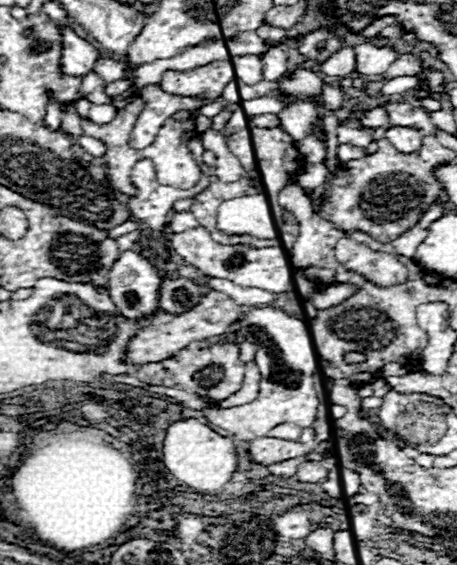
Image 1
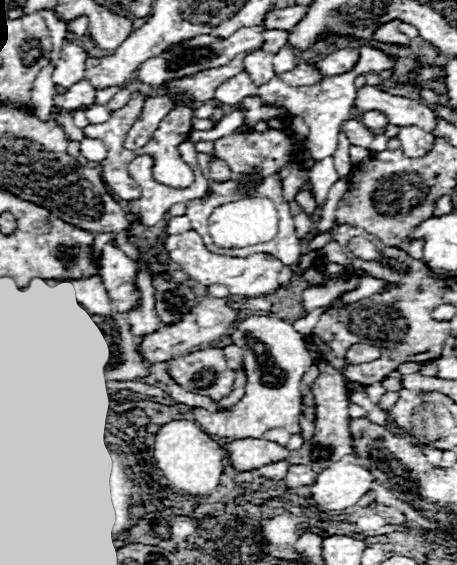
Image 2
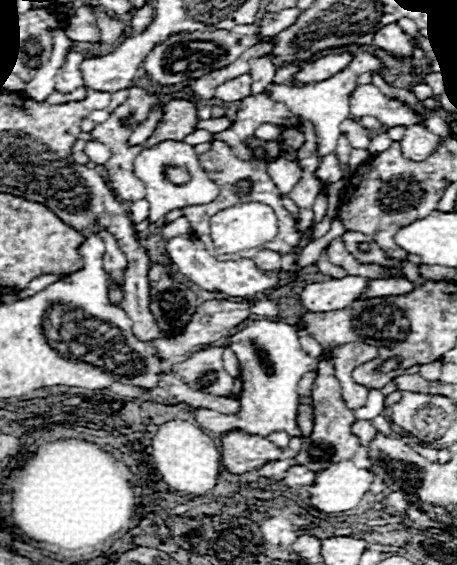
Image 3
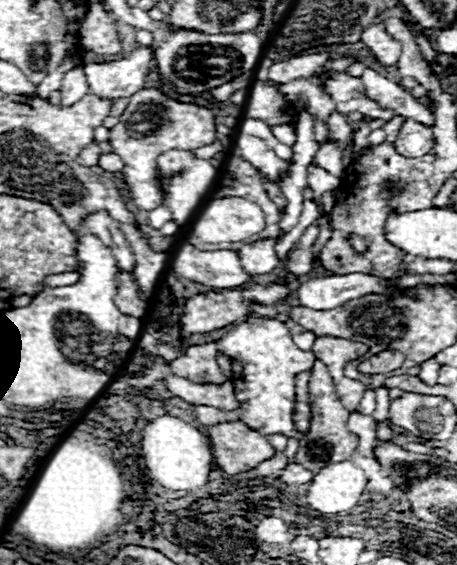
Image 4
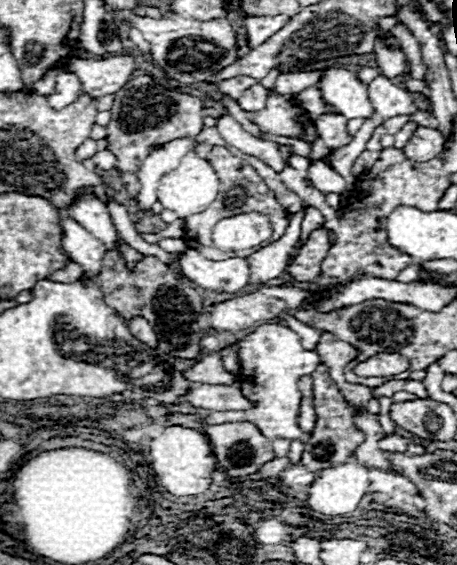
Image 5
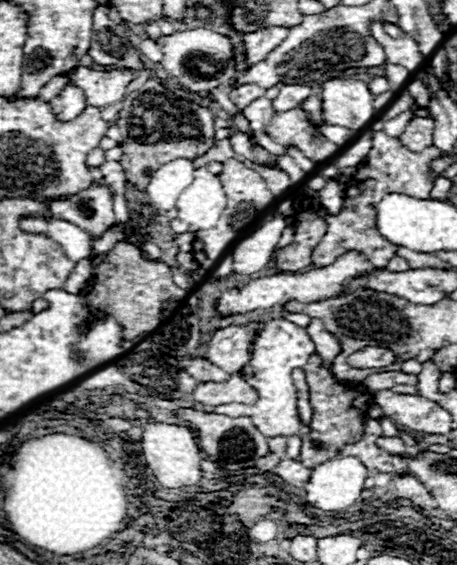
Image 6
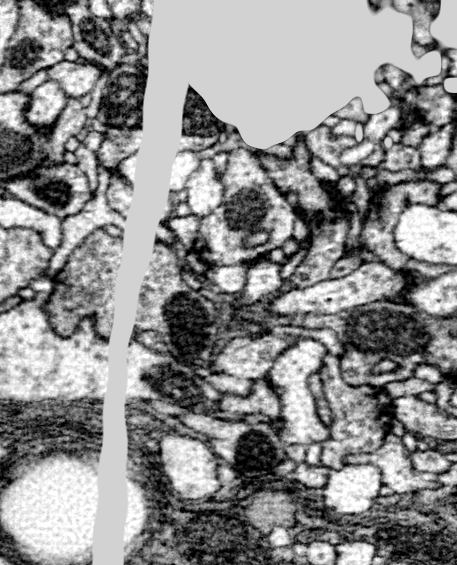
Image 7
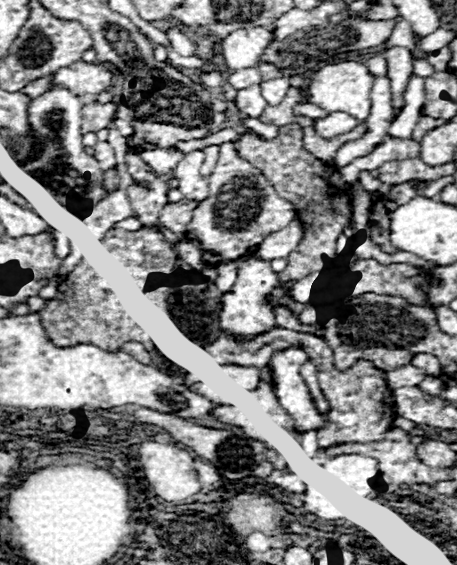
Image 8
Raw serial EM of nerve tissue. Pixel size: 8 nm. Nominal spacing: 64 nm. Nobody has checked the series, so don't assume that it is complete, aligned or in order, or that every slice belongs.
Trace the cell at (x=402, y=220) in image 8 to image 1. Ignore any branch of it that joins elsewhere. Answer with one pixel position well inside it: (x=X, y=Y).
(x=452, y=245)

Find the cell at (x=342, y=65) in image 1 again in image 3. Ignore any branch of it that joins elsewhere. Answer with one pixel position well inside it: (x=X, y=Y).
(x=326, y=67)

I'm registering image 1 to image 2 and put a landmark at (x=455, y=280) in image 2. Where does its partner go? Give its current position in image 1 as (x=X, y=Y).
(x=447, y=282)

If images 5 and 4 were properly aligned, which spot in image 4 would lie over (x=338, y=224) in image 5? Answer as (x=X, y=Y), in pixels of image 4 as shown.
(x=331, y=220)

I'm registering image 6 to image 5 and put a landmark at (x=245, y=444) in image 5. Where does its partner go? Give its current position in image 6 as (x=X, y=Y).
(x=241, y=438)

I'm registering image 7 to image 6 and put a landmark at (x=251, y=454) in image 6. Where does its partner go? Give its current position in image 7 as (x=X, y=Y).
(x=270, y=461)

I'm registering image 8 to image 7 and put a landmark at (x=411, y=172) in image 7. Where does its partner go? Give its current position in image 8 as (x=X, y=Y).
(x=411, y=165)

